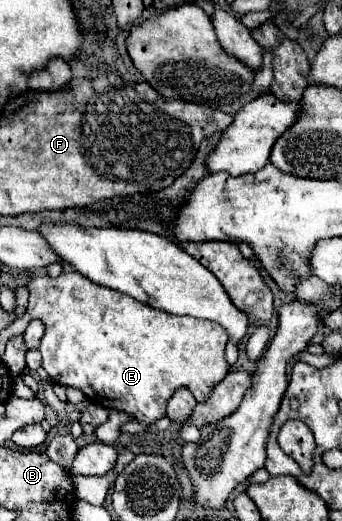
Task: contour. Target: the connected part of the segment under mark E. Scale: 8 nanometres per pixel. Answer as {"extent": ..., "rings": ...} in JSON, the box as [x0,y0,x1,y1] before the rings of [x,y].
{"extent":[28,269,230,423],"rings":[[[66,269],[56,279],[50,279],[48,275],[32,277],[28,291],[28,313],[32,319],[40,317],[46,325],[46,333],[40,341],[42,367],[54,383],[80,389],[100,407],[124,411],[142,423],[156,423],[166,415],[166,403],[176,389],[186,387],[196,401],[204,403],[208,401],[212,389],[230,373],[230,365],[224,357],[228,333],[218,323],[188,315],[170,315],[140,303],[130,295],[96,285],[72,269]]]}

